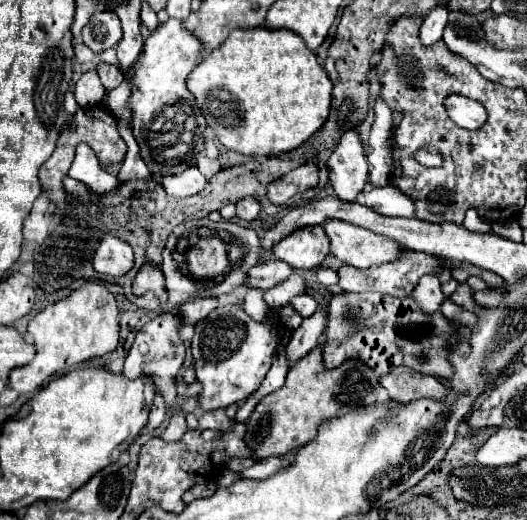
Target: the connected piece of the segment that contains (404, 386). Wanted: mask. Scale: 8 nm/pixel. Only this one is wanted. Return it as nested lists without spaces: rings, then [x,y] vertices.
[[[397,367],[393,373],[379,379],[379,383],[389,391],[389,397],[397,403],[411,403],[419,397],[427,399],[447,399],[447,387],[433,377],[409,367]]]

